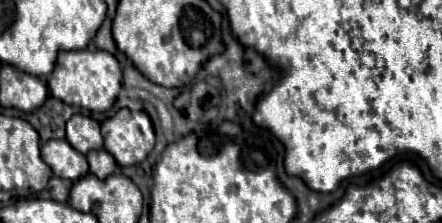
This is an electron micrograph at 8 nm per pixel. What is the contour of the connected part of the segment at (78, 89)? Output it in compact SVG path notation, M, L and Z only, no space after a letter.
M99 49L63 51L57 59L53 73L47 79L47 85L51 95L67 105L95 111L95 113L105 113L113 107L121 91L121 65L111 53Z

